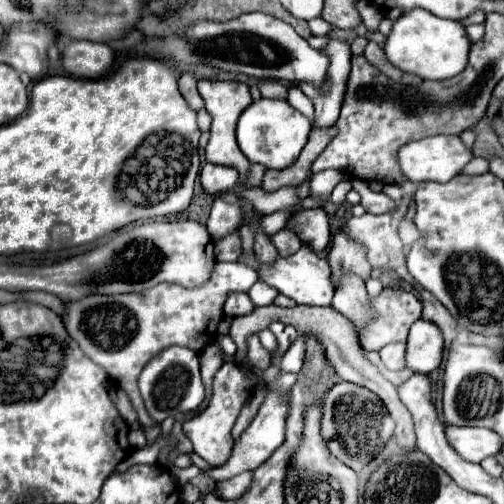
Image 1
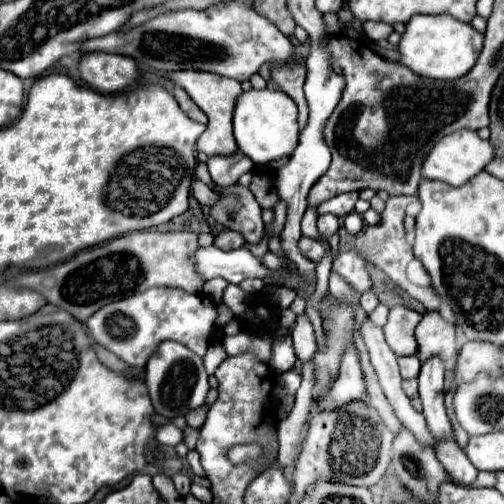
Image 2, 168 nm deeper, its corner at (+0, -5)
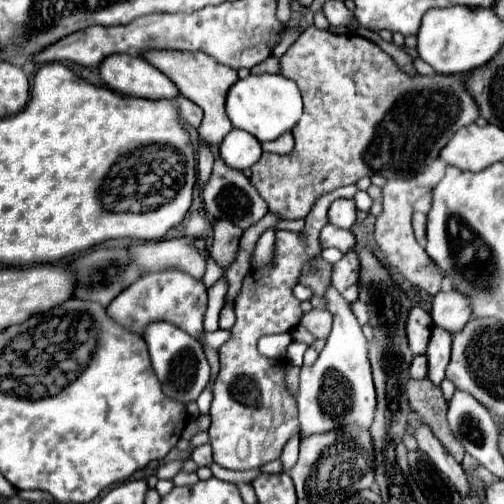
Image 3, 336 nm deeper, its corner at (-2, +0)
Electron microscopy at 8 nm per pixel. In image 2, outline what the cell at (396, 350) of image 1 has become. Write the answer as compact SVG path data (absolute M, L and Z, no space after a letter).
M416 355L412 357L400 357L398 359L400 363L400 373L402 373L402 379L412 379L412 377L418 377L418 371L420 371L420 359Z

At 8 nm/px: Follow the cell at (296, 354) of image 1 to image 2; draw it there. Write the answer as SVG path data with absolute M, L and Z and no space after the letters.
M298 315L296 325L292 329L292 339L294 339L294 349L300 361L308 361L316 353L316 337L314 337L314 327L308 319L308 315Z

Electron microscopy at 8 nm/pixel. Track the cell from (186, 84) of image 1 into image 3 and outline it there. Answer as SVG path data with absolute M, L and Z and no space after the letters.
M178 94L178 96L174 98L174 102L178 104L182 118L184 118L190 126L198 128L198 126L200 126L200 122L202 122L202 110L200 110L200 106L196 106L194 102L190 102L190 100L188 100L188 98L184 98L182 94Z

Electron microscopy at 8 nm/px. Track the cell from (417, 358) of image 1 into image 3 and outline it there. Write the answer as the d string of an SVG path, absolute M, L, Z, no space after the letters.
M456 290L438 292L430 310L434 326L444 328L452 334L460 332L466 326L466 322L470 320L470 314L472 314L472 308L468 300Z

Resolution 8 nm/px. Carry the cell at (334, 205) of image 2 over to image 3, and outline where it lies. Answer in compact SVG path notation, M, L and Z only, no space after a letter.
M344 186L332 194L324 194L306 216L306 238L288 230L278 230L272 264L252 270L244 278L240 296L234 302L236 324L230 330L232 338L220 348L220 374L214 384L214 400L210 406L210 446L214 450L214 462L224 468L256 470L270 460L280 458L284 444L298 430L296 400L284 386L284 366L278 360L262 356L256 344L260 336L282 334L298 325L302 309L300 302L292 296L292 288L298 282L300 268L308 258L320 254L318 234L328 224L326 212L330 204L338 198L354 198L356 192L356 186Z

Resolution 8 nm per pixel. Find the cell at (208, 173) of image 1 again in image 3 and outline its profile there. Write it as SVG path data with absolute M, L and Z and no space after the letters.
M234 128L220 144L220 158L226 166L236 170L248 170L254 162L258 162L260 154L260 142L244 130Z

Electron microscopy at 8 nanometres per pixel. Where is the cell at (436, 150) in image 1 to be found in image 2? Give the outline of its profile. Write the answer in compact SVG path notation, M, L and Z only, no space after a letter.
M460 129L452 135L442 137L436 143L436 147L426 157L426 163L422 165L422 175L428 179L446 181L446 183L458 187L458 185L464 185L466 181L470 181L474 175L478 175L492 159L494 159L494 147L488 139L480 139L478 133L472 129Z

